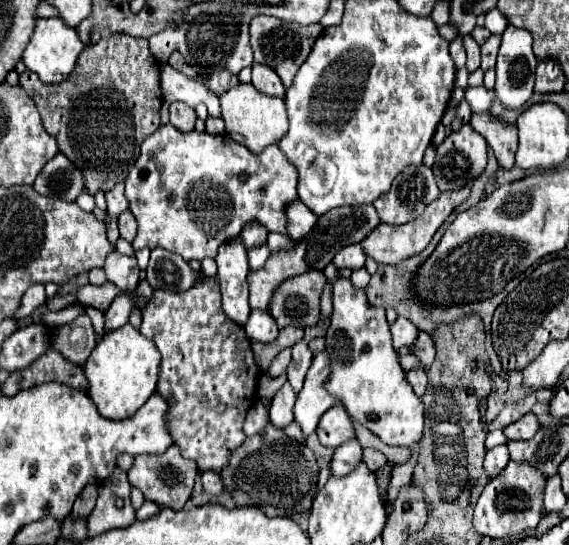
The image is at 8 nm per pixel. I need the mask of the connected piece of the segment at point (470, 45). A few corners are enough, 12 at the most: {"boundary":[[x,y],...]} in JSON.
{"boundary":[[472,35],[462,37],[469,73],[480,67],[481,49]]}

